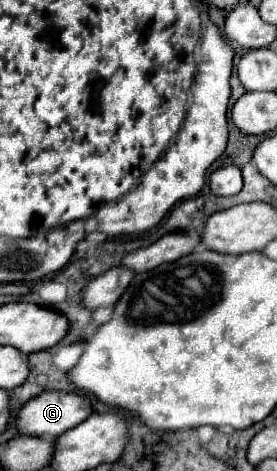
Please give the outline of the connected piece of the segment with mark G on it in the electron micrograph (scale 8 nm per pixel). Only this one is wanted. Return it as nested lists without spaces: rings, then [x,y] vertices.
[[[42,392],[28,400],[16,414],[16,428],[26,436],[54,436],[78,426],[92,414],[90,402],[78,394]]]

